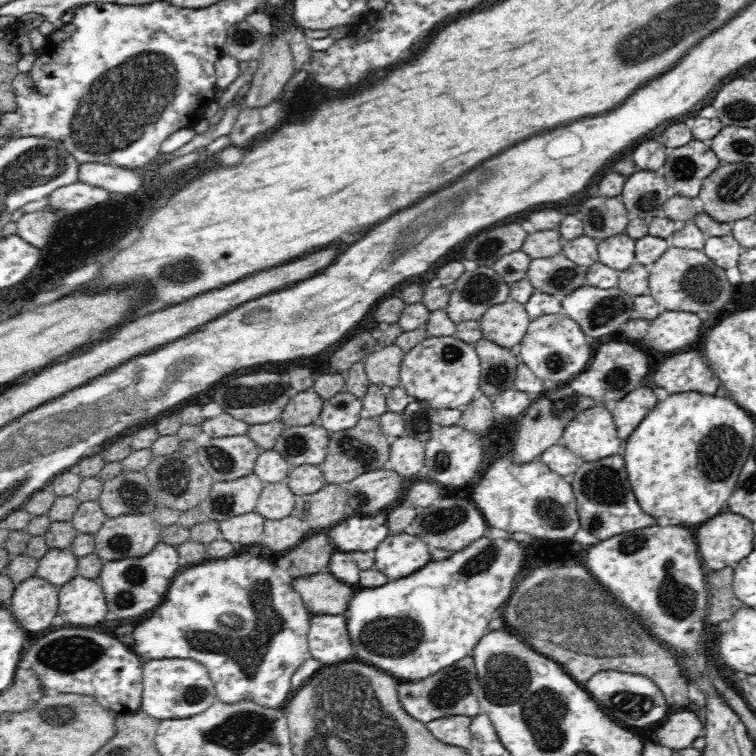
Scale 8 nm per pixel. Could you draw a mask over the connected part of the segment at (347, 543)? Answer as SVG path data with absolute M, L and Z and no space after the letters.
M350 516L340 524L330 528L328 536L335 544L337 551L369 552L376 548L390 535L385 523L378 524L374 517Z

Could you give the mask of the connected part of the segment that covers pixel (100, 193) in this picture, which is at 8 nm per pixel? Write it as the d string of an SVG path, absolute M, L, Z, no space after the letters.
M77 180L74 184L62 186L50 193L47 197L47 210L78 212L88 206L108 200L108 193L100 187L84 184Z

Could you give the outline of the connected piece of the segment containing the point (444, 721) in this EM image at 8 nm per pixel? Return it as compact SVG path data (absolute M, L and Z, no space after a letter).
M447 714L445 717L438 717L426 723L426 728L436 737L437 740L470 750L472 735L470 724L472 717Z

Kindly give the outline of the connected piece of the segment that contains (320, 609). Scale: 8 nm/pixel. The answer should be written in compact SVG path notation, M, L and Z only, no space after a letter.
M326 573L313 574L296 578L291 582L293 590L301 596L305 608L313 615L340 614L353 594L358 592L356 586L349 586L336 576Z

